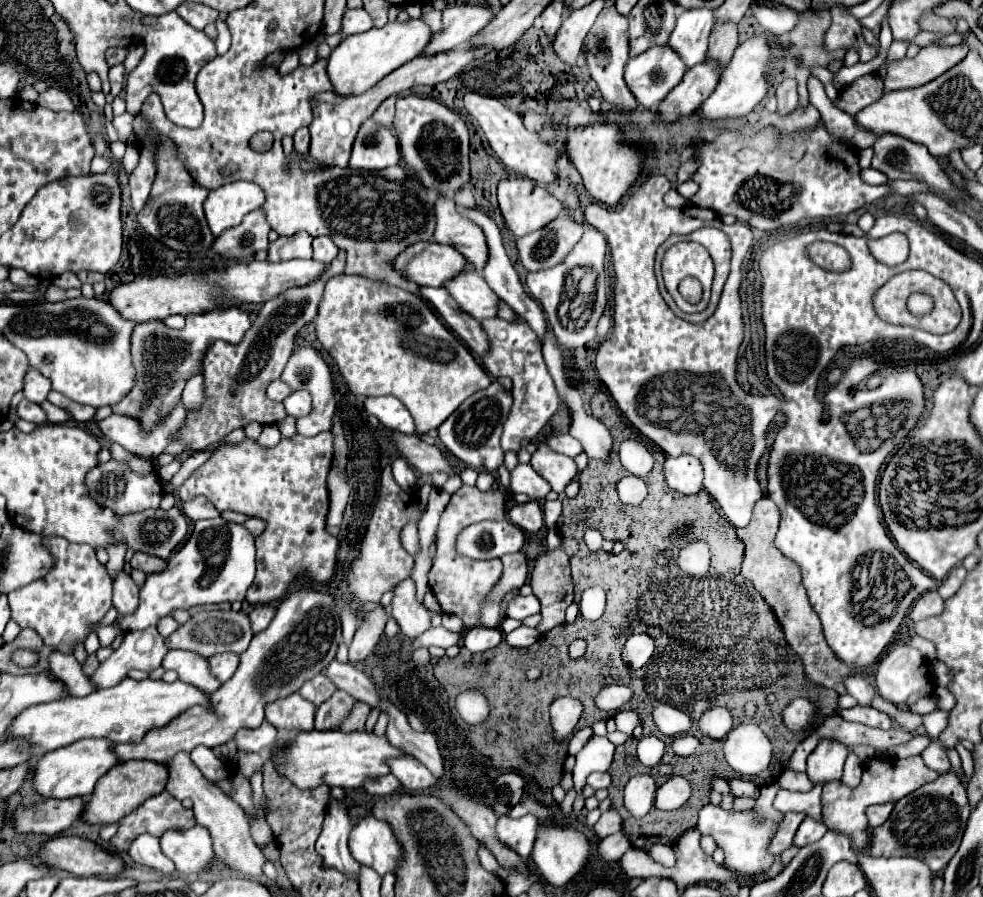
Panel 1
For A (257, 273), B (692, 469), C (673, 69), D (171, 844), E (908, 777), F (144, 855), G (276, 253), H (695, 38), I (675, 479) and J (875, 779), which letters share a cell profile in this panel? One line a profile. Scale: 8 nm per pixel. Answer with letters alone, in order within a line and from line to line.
A
B I
C
D
E J
F
G
H

